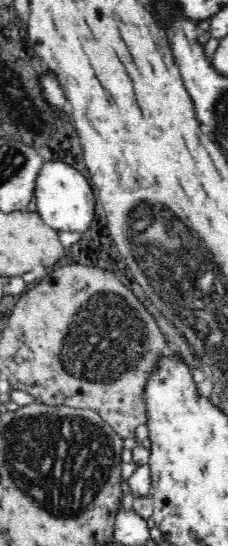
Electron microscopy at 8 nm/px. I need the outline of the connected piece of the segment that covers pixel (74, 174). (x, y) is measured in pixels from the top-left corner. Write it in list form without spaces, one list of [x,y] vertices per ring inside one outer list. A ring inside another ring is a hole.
[[[63,162],[41,163],[34,186],[37,214],[47,227],[58,231],[83,233],[89,228],[95,214],[98,213],[98,204],[87,178],[77,169],[63,164]]]

